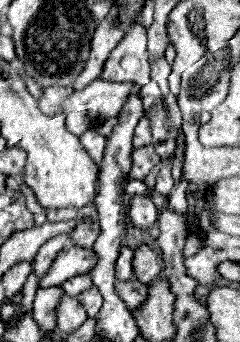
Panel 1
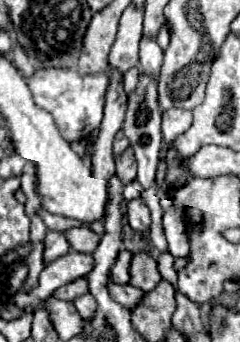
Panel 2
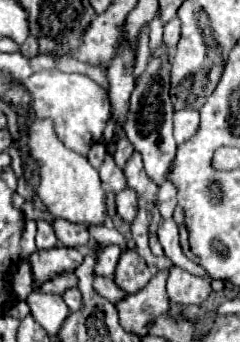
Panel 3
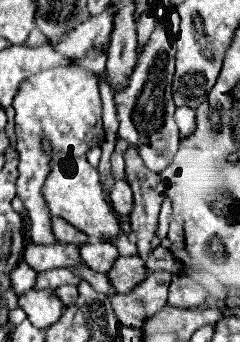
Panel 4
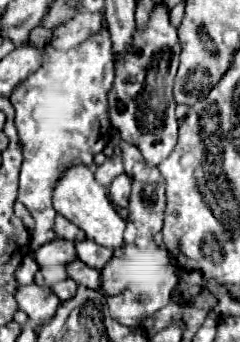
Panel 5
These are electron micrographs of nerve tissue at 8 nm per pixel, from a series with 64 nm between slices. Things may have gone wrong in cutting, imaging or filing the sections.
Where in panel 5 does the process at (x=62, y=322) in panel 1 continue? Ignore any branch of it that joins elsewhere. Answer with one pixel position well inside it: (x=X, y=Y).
(x=40, y=303)

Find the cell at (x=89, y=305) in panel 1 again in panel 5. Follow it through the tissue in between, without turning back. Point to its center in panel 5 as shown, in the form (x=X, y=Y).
(x=66, y=290)

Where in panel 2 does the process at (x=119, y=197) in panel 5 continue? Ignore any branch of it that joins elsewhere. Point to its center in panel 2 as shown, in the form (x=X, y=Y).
(x=139, y=217)

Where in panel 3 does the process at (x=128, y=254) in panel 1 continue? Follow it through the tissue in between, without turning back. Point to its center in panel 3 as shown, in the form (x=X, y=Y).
(x=109, y=258)

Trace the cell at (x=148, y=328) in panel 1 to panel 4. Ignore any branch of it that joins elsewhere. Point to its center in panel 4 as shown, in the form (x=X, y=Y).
(x=132, y=309)

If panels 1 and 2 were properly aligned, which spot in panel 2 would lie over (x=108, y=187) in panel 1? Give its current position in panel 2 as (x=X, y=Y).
(x=111, y=197)

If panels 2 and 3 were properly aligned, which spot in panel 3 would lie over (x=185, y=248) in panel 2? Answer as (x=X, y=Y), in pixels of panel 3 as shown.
(x=177, y=245)

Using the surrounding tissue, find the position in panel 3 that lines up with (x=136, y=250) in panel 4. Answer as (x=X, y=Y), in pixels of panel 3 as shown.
(x=136, y=250)

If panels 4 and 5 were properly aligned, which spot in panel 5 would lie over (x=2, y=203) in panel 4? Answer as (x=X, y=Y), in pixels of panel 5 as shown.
(x=3, y=205)

